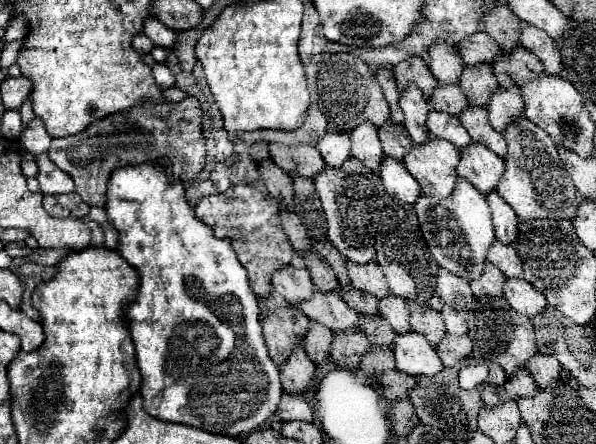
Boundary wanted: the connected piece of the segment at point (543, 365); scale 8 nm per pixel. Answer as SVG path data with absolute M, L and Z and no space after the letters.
M540 351L534 353L528 363L528 371L532 373L538 387L548 387L550 383L554 383L560 377L560 369L562 367L560 367L558 359L554 359L552 355L540 353Z

